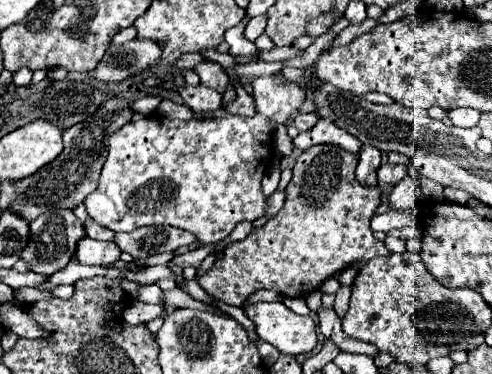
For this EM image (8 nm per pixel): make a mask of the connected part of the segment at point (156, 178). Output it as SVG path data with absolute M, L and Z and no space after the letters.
M264 75L264 77L256 77L252 81L252 97L254 97L254 105L256 105L256 115L254 117L238 117L238 115L222 115L222 117L216 117L216 119L190 119L190 121L182 121L182 119L168 119L168 117L162 117L162 115L156 115L156 117L148 117L148 119L140 119L136 121L134 125L124 125L122 129L118 129L114 135L110 135L110 153L108 153L108 159L102 167L102 175L100 175L100 185L94 193L90 193L84 201L86 209L88 209L88 215L100 223L102 227L108 227L112 231L132 231L132 229L138 229L142 225L172 225L172 227L180 227L184 231L190 231L192 235L196 235L196 241L208 245L208 243L218 243L222 239L226 239L234 227L240 223L240 221L256 221L260 217L266 215L266 207L268 207L268 199L266 195L262 193L262 187L260 187L260 181L264 177L264 171L266 171L266 165L270 161L270 155L272 151L268 147L272 147L272 133L276 131L278 125L286 123L288 117L304 103L306 99L306 93L300 85L288 81L284 75Z

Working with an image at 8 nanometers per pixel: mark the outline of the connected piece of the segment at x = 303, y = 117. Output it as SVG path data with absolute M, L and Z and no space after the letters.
M298 113L298 115L294 117L294 127L296 127L298 131L306 131L306 129L310 129L312 123L316 123L316 121L318 121L318 113Z

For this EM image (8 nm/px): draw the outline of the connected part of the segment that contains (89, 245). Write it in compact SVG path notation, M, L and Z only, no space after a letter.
M84 237L78 243L76 259L84 265L114 265L120 259L120 249L112 241L96 241L90 237Z

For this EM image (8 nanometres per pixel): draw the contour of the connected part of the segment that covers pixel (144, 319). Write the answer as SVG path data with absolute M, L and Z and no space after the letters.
M136 301L136 303L130 303L130 305L124 309L122 317L124 317L124 321L126 321L128 325L144 325L144 323L148 323L150 319L160 317L162 311L164 311L162 305L144 305L144 303L138 303L138 301Z

